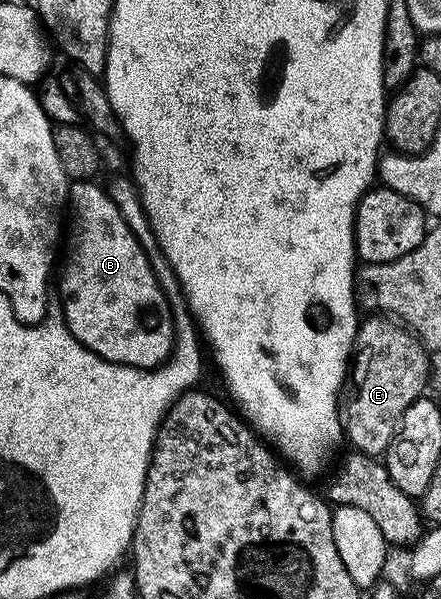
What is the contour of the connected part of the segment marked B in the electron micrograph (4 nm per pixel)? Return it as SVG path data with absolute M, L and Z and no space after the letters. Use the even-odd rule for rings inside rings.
M76 181L68 188L68 198L66 200L66 239L68 235L68 248L64 251L64 268L59 268L58 279L60 275L60 299L64 302L62 314L64 323L70 329L70 333L85 347L93 351L98 357L102 357L111 363L121 363L127 367L159 367L165 363L169 355L174 350L176 342L176 328L171 309L168 307L167 297L164 295L164 288L160 285L152 272L150 261L147 259L146 252L143 251L142 245L136 240L134 233L131 232L129 225L118 213L118 205L109 197L107 190L100 187L96 181Z

